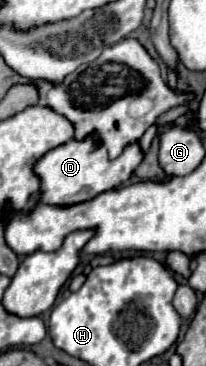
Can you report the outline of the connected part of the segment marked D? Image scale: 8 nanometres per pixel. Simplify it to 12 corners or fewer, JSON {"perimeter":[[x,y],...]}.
{"perimeter":[[91,143],[35,161],[39,203],[71,207],[117,189],[141,161],[139,143],[109,161]]}

